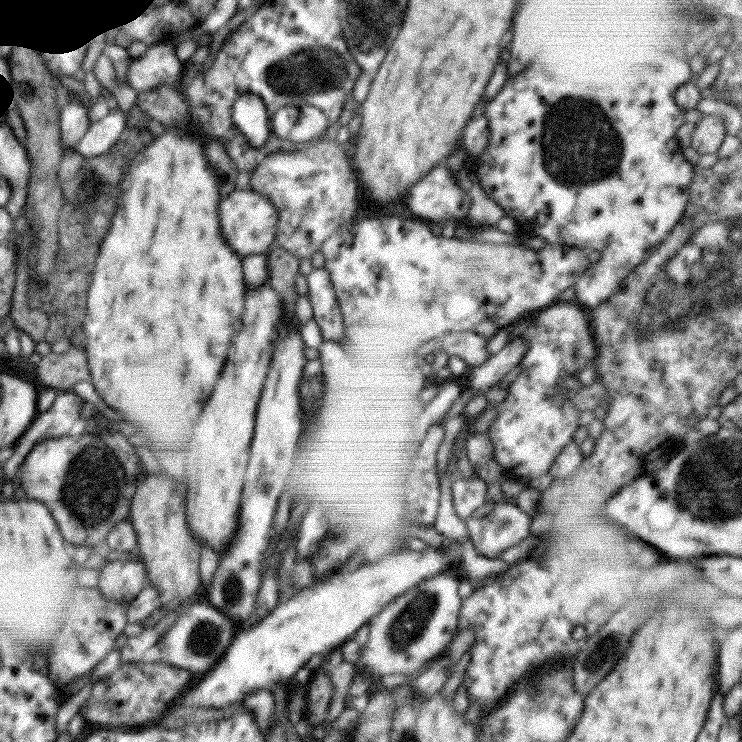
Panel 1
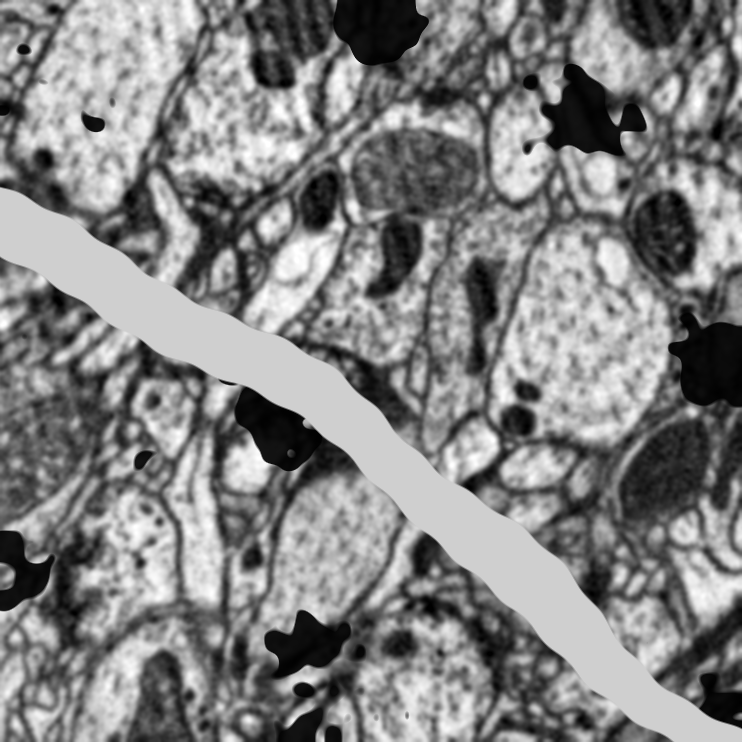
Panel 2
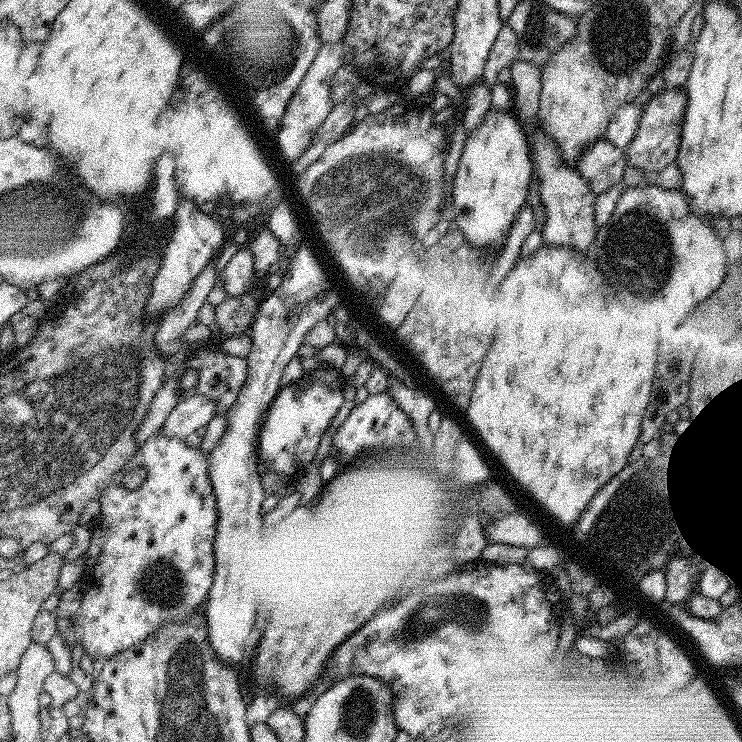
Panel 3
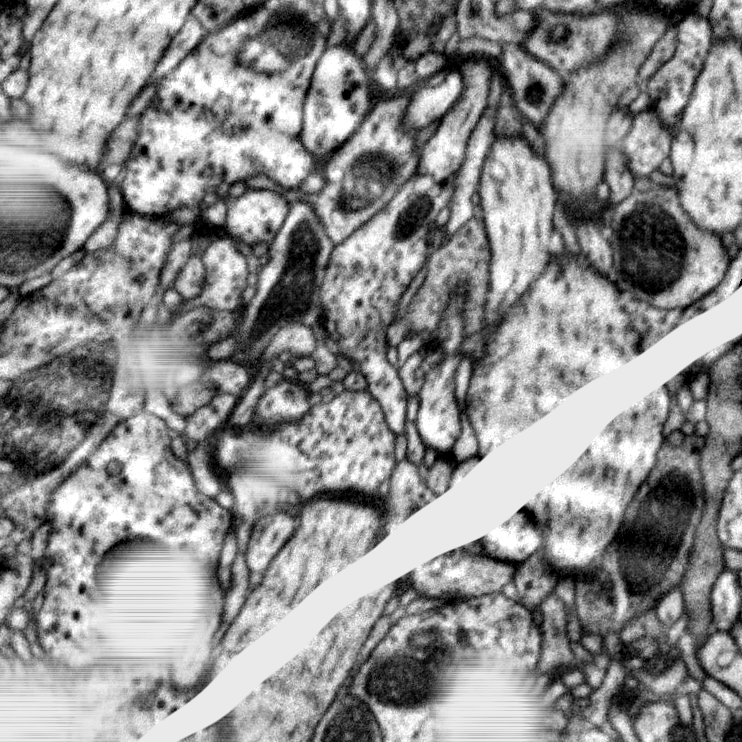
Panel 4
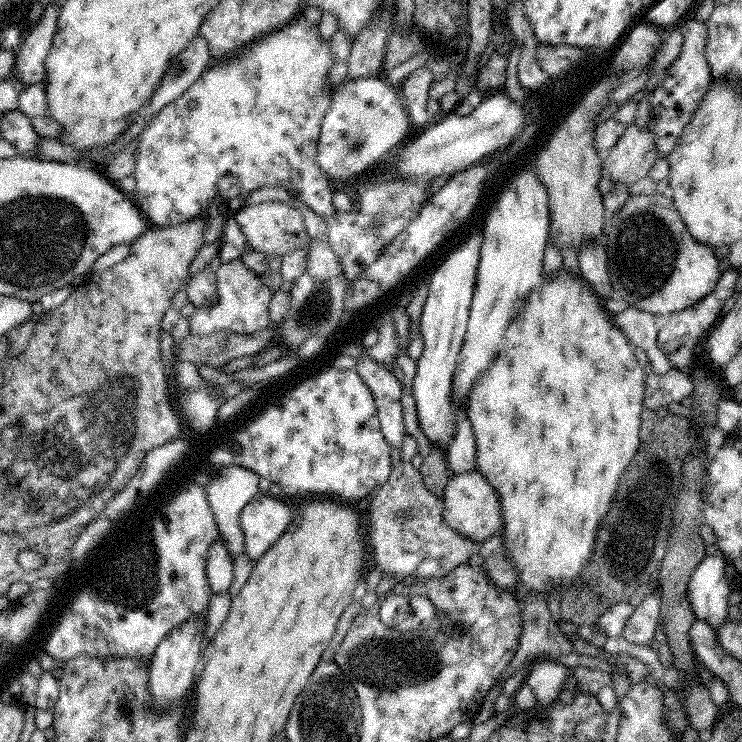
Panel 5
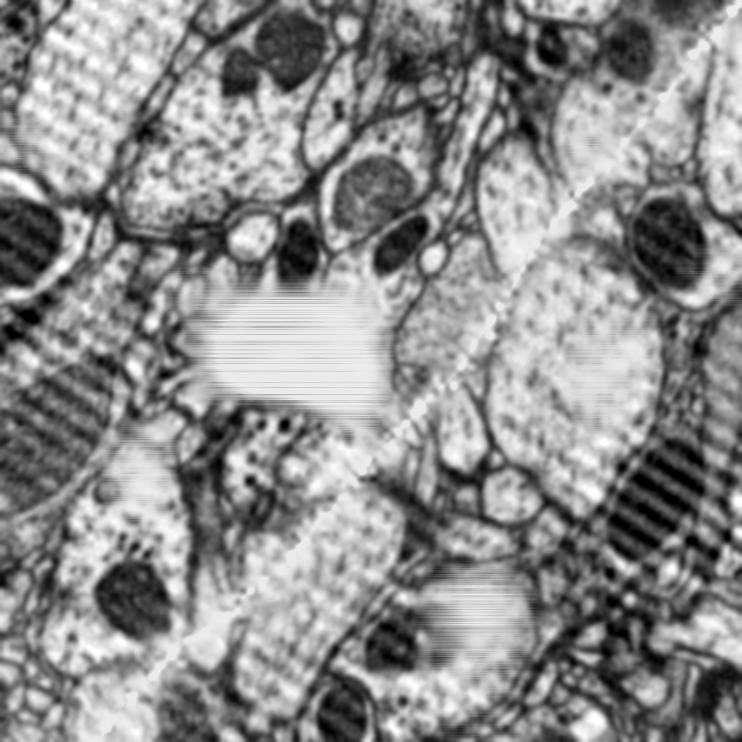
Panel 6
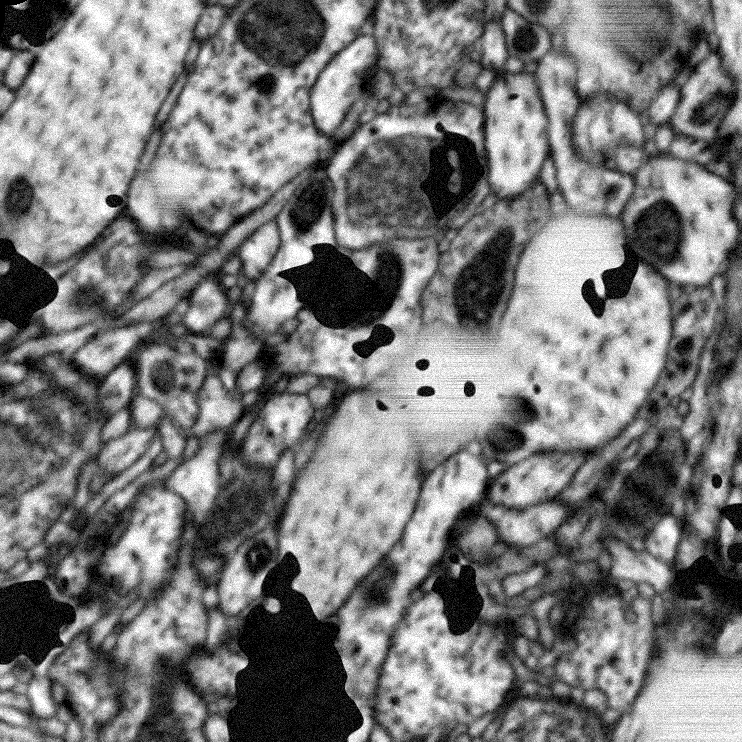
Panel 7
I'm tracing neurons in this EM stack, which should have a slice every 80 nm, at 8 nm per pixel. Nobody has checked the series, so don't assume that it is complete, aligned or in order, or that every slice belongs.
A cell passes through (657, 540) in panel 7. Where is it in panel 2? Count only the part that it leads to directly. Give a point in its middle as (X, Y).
(683, 530)

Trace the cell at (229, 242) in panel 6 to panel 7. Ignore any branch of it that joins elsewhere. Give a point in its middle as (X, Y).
(258, 252)

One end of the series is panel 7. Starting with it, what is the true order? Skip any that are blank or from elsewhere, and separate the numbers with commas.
7, 2, 3, 6, 4, 5, 1

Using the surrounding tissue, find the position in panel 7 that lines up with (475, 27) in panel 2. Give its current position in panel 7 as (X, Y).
(472, 31)

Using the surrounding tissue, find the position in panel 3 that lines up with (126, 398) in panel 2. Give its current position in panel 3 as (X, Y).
(173, 361)

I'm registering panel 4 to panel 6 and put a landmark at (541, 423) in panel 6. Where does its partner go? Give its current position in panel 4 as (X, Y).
(516, 410)

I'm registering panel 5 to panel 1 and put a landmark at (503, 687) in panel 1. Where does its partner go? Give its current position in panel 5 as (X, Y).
(275, 54)

